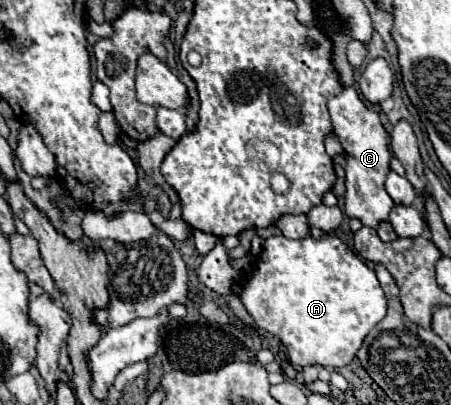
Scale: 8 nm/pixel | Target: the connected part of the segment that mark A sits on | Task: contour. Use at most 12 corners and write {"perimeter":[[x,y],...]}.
{"perimeter":[[334,234],[270,236],[240,300],[296,368],[348,366],[388,310]]}

